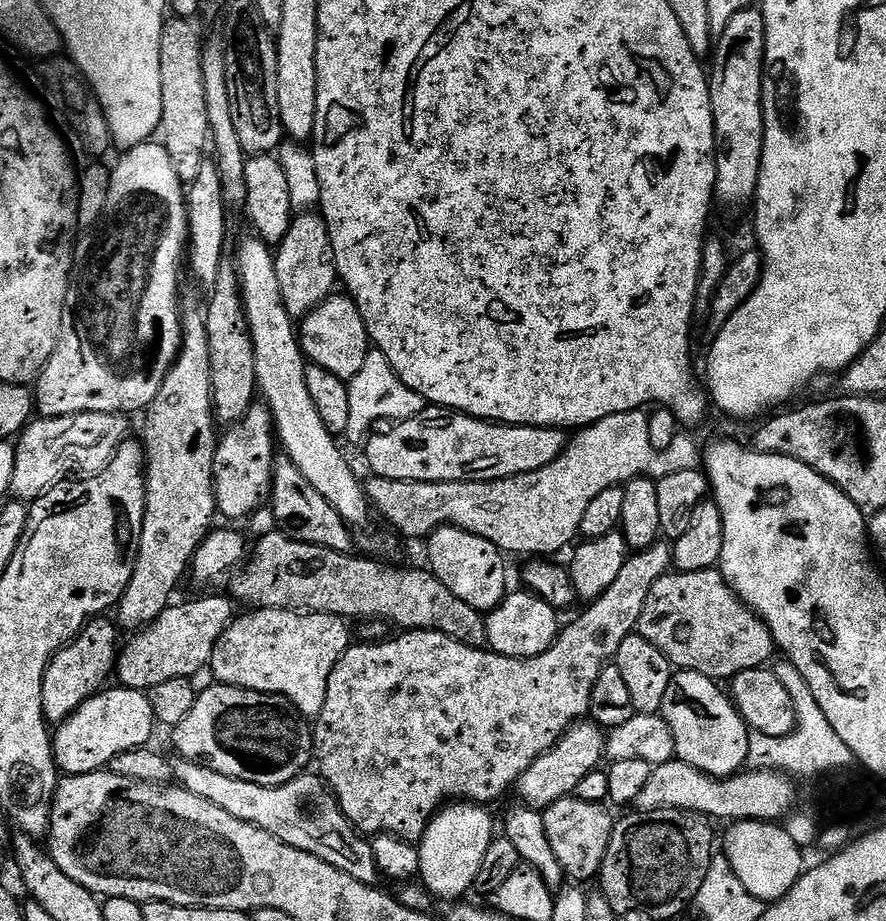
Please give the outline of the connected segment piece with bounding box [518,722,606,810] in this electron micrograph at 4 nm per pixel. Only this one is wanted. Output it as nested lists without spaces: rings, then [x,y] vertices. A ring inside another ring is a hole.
[[[577,722],[560,737],[549,750],[520,775],[518,789],[525,805],[529,808],[543,810],[562,798],[575,793],[578,782],[586,778],[586,774],[597,771],[601,767],[600,759],[606,756],[606,732],[595,722]]]

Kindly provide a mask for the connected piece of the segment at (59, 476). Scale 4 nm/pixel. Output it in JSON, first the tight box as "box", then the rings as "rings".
{"box":[11,412,129,502],"rings":[[[83,412],[33,419],[15,441],[16,461],[11,495],[17,501],[31,502],[47,494],[51,488],[102,475],[116,451],[129,439],[128,420],[127,415],[119,412]]]}

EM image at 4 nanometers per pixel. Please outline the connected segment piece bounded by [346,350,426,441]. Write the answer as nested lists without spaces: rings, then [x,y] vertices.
[[[375,350],[369,351],[362,370],[358,370],[358,374],[354,374],[354,378],[347,381],[347,386],[350,394],[350,422],[346,433],[347,439],[363,441],[377,427],[375,424],[379,420],[388,420],[387,422],[408,420],[423,412],[426,407],[426,401],[414,390],[410,390],[410,386],[402,382],[402,378],[398,378],[386,354]]]

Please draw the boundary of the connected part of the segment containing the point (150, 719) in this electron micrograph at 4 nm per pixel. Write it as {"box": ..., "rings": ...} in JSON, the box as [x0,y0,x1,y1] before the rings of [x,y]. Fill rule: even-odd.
{"box":[52,686,157,776],"rings":[[[123,686],[112,687],[105,687],[86,702],[82,702],[82,706],[78,706],[78,710],[74,710],[74,714],[68,716],[55,729],[52,737],[52,753],[56,755],[57,769],[64,776],[81,776],[107,769],[108,763],[114,758],[118,758],[118,754],[122,754],[126,750],[145,747],[151,741],[148,739],[151,738],[152,731],[157,731],[156,715],[150,706],[147,691]]]}

